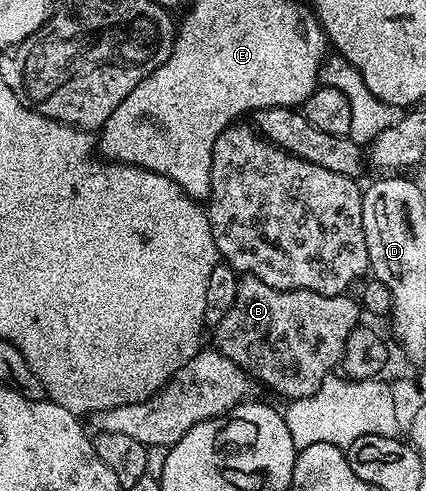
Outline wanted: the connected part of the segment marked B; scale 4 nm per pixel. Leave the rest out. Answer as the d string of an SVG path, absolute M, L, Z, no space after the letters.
M244 275L239 278L237 294L234 295L225 318L214 329L214 347L222 355L226 355L230 363L248 374L253 382L260 384L261 381L266 388L273 389L283 399L297 401L314 395L314 391L318 391L318 387L322 387L324 380L339 366L346 339L350 339L350 331L354 331L361 321L361 306L352 295L331 297L305 289L275 289Z

